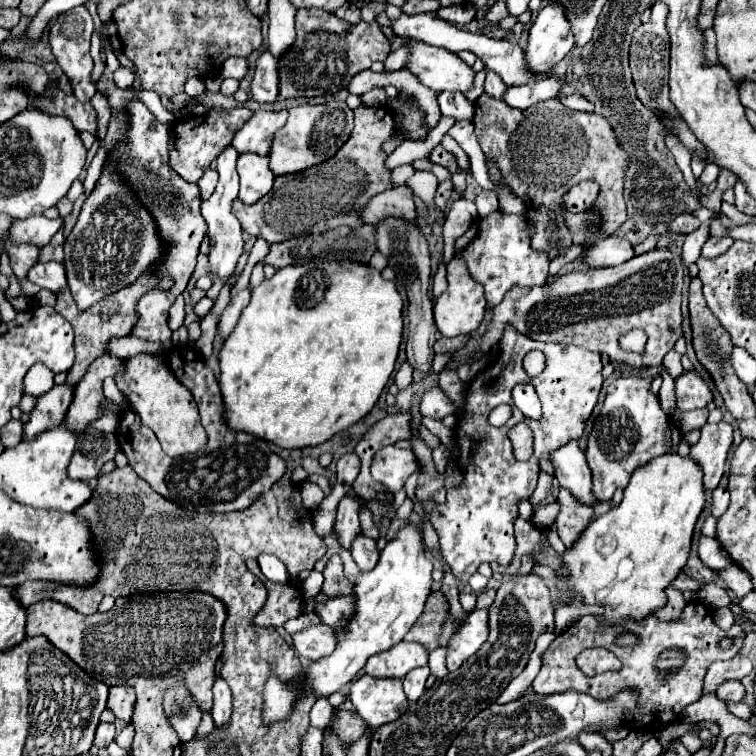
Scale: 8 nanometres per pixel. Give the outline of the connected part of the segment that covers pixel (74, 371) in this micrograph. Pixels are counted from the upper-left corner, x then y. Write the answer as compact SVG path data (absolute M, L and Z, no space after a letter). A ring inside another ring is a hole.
M136 280L134 284L122 288L120 292L106 296L104 300L96 302L92 308L88 310L78 310L76 302L72 298L72 294L68 292L68 288L64 292L60 292L56 298L56 312L60 312L74 328L74 348L76 348L76 360L74 366L68 370L68 384L78 384L80 378L84 376L84 372L88 370L88 366L92 364L94 358L98 358L104 352L104 344L114 338L114 336L128 336L132 324L136 322L136 314L134 314L134 306L136 306L136 296L140 296L140 292L144 292L144 280Z

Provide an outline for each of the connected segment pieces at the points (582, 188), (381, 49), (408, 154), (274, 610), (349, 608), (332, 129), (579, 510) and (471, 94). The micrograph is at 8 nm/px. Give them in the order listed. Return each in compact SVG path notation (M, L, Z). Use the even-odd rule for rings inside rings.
M582 182L582 184L576 184L576 188L572 188L568 192L568 196L564 196L564 200L566 200L568 208L572 208L574 212L582 212L582 210L586 210L594 202L596 194L598 194L596 184Z
M298 10L296 14L296 40L288 52L278 60L280 78L280 100L296 96L322 96L336 94L348 86L354 74L368 70L374 62L386 60L390 52L390 42L382 32L378 22L348 24L334 14L322 10Z
M442 116L438 126L431 130L423 141L404 140L395 151L388 156L386 166L391 170L402 164L411 163L417 159L427 158L434 147L440 144L442 137L455 124L451 116Z
M266 580L266 584L272 584L272 588L268 588L268 600L254 622L258 626L282 626L286 620L296 618L300 614L300 604L304 602L300 590L270 580Z
M348 594L348 596L340 596L340 598L332 598L324 604L316 604L316 612L320 614L322 622L328 624L330 628L342 630L354 614L354 606L356 606L356 596Z
M330 100L324 104L302 104L290 108L288 122L280 132L276 132L272 142L272 152L268 154L272 172L276 172L276 176L302 172L312 164L320 164L320 160L328 160L328 156L334 156L340 144L348 140L354 128L352 120L354 114L348 108L348 104L342 100Z
M564 488L558 494L558 502L562 506L560 514L556 518L558 536L566 548L572 548L576 544L576 540L580 538L580 534L584 532L584 528L594 518L594 510L588 506L576 504L576 500L572 500L572 496L568 496L568 492L564 492Z
M481 70L476 74L476 78L474 81L474 86L470 88L470 90L467 90L464 92L464 95L470 102L475 103L478 97L484 92L484 81L486 78L486 72L485 70Z

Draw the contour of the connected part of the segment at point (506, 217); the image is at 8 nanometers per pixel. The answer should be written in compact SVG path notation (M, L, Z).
M494 212L478 218L464 236L456 240L456 256L464 258L468 270L484 284L488 308L500 304L512 286L540 286L548 278L548 254L534 250L526 234L526 220L520 214Z

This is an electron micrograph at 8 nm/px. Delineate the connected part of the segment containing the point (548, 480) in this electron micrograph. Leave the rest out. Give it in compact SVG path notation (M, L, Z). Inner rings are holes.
M540 472L540 478L538 478L538 488L534 490L534 494L530 496L530 502L532 504L540 504L544 502L546 496L552 494L552 476L546 474L546 472Z

